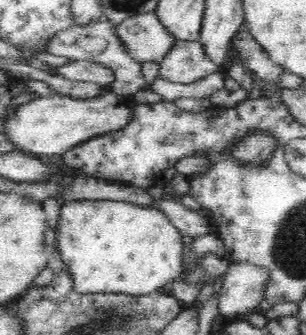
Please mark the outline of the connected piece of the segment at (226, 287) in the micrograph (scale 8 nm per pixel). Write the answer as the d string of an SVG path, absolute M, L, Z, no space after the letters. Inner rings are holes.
M251 262L230 263L220 287L215 289L218 316L235 317L257 311L263 300L266 280L267 271L251 265Z

